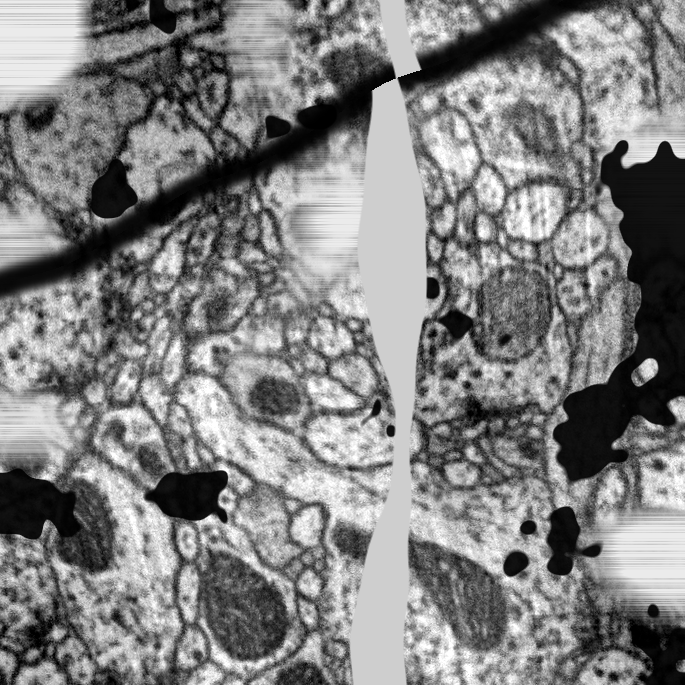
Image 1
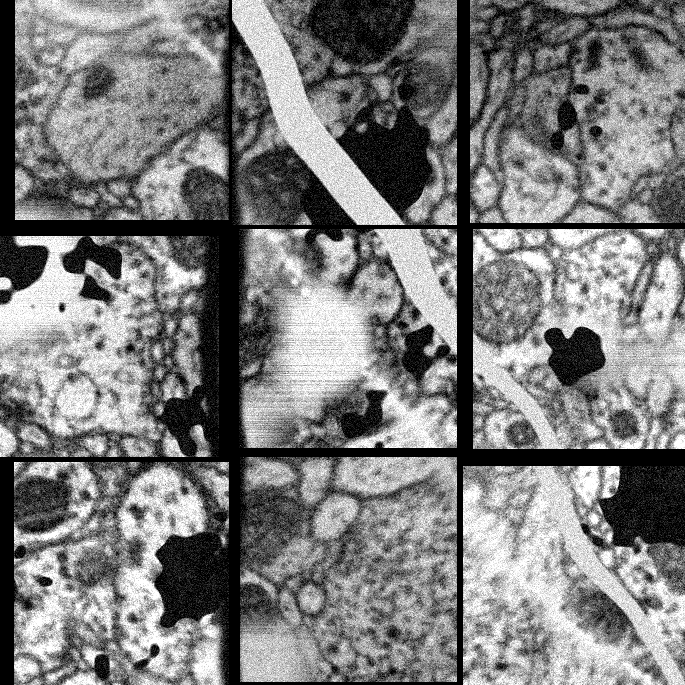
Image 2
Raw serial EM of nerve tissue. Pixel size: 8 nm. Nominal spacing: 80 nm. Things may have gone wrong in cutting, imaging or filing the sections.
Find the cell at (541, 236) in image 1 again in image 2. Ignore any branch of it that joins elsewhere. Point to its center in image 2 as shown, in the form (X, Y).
(541, 188)

